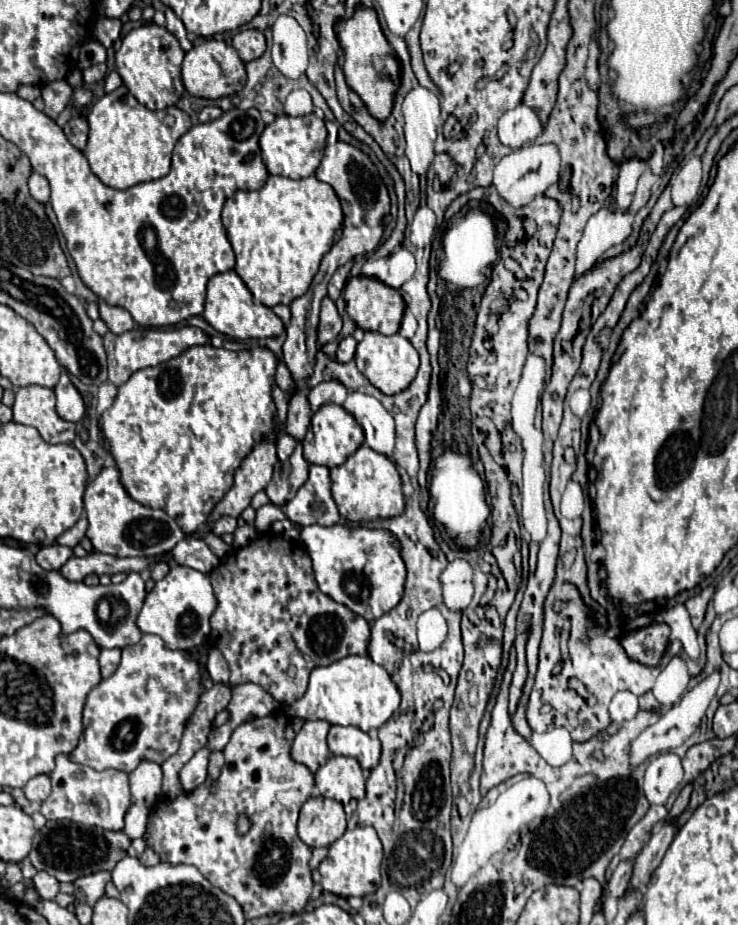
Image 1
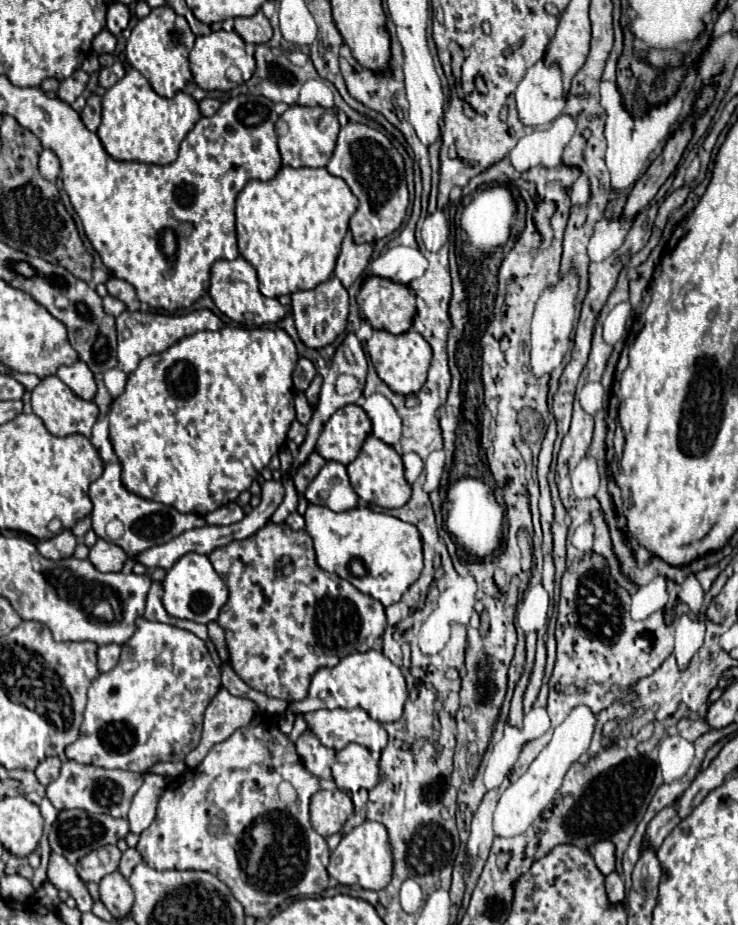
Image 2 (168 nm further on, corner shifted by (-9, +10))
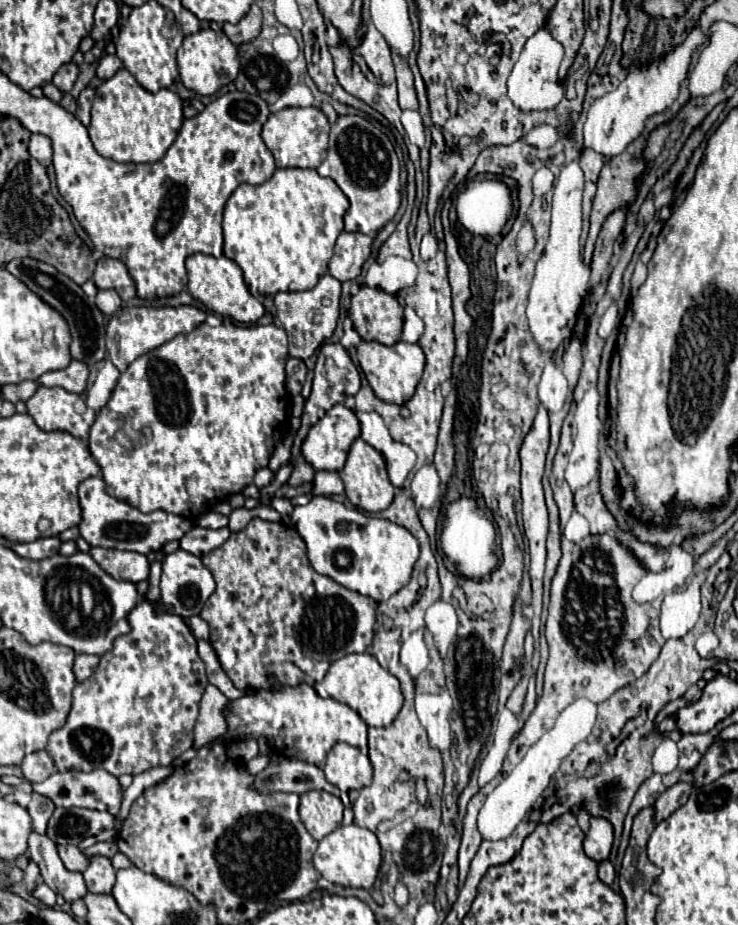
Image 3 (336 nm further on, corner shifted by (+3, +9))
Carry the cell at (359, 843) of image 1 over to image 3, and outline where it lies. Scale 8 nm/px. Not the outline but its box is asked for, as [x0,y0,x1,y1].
[314,823,380,889]

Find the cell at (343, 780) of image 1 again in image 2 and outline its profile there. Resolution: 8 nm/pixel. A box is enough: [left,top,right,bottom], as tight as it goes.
[332,744,380,792]

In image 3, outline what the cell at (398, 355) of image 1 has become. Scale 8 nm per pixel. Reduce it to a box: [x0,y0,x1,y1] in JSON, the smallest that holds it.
[356,341,424,405]

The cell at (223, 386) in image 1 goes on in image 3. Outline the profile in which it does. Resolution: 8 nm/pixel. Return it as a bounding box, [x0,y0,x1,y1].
[90,314,288,519]

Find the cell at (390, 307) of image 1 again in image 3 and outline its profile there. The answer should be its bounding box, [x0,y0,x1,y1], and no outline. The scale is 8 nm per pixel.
[348,285,404,345]

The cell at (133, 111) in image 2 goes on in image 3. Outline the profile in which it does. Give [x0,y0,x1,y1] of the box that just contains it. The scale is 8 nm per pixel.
[88,69,182,163]

